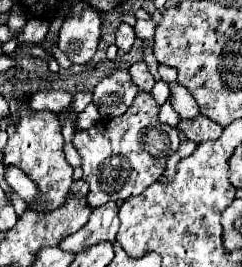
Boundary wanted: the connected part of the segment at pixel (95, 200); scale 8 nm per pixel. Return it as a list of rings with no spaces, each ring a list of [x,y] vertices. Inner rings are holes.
[[[139,93],[129,111],[121,117],[95,123],[87,131],[73,135],[73,147],[81,155],[83,179],[89,183],[87,203],[91,209],[107,201],[125,201],[131,195],[141,195],[149,185],[157,183],[165,171],[167,159],[179,149],[177,129],[159,123],[159,105],[151,93]]]

